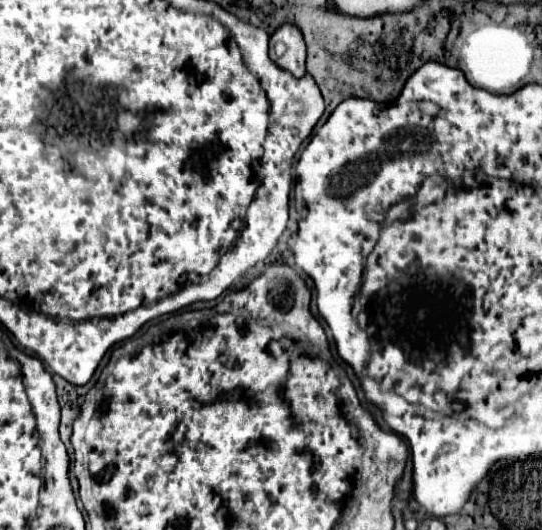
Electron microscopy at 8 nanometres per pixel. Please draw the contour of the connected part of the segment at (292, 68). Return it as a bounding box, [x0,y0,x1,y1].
[269,23,307,79]

